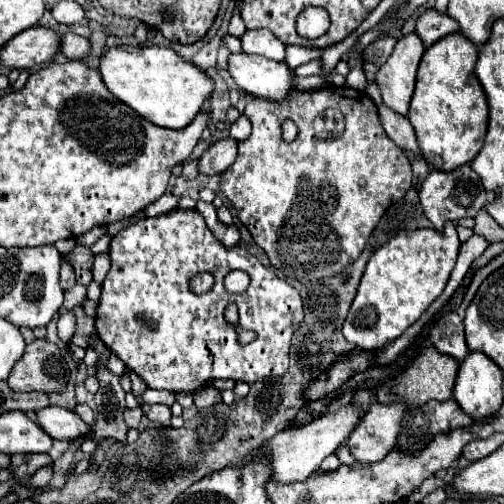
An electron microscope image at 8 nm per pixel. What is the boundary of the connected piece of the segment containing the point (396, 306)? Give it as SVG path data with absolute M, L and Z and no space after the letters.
M446 224L442 234L432 228L398 234L378 248L366 264L356 298L344 320L342 332L346 340L362 350L380 350L388 342L400 338L404 330L410 328L444 292L458 258L458 250L460 240L454 224Z

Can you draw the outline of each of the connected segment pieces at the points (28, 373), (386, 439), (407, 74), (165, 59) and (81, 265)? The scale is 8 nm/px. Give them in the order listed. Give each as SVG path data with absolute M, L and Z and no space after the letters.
M34 340L14 366L8 384L14 392L62 392L68 384L62 350L48 340Z
M370 404L362 424L348 438L348 448L356 462L378 462L394 448L404 410L404 404Z
M406 34L398 40L394 52L376 74L384 104L402 116L408 114L408 104L414 92L422 54L424 46L418 40L418 34Z
M158 46L108 48L100 60L100 74L106 88L124 104L152 124L174 130L188 126L214 92L214 82L204 70L178 56L174 50Z
M80 246L80 250L72 250L68 254L62 254L62 258L76 270L76 274L80 276L82 284L90 284L92 282L92 260L94 260L94 254L90 252L90 248Z

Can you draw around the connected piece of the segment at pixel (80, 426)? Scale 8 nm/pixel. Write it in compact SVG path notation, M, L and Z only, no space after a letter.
M48 406L48 408L38 410L36 414L38 414L40 428L44 428L56 440L68 440L68 442L72 442L72 440L88 436L92 432L92 426L88 426L72 410Z

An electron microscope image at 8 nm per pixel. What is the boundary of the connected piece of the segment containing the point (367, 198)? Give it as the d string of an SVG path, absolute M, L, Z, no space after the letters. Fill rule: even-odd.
M346 86L294 92L294 96L282 104L266 104L266 100L254 98L246 104L244 114L252 122L252 134L238 144L236 162L220 176L224 196L232 202L254 242L284 276L308 282L342 272L360 256L386 208L408 192L412 168L406 152L386 136L378 120L376 104L368 94ZM330 116L334 116L332 134L328 134L328 124L332 128L332 122L328 122ZM286 118L292 118L300 130L298 138L290 144L280 138L280 126Z

